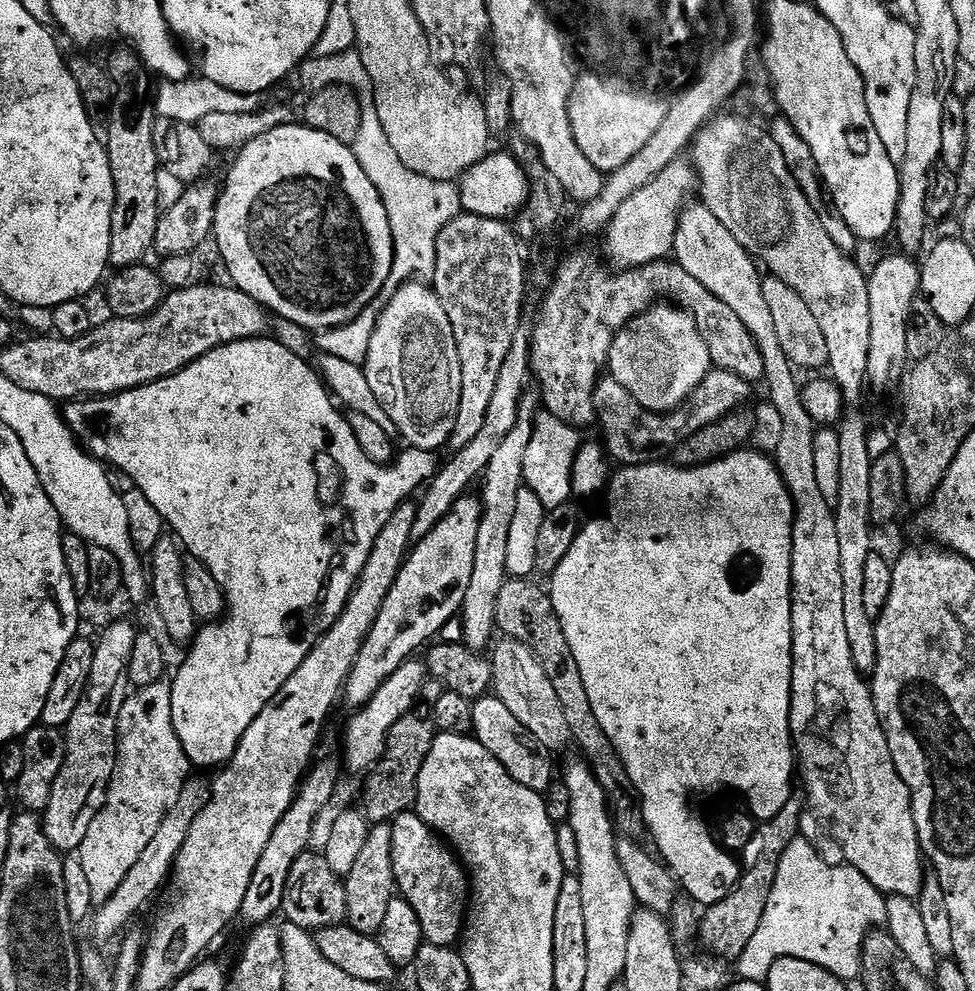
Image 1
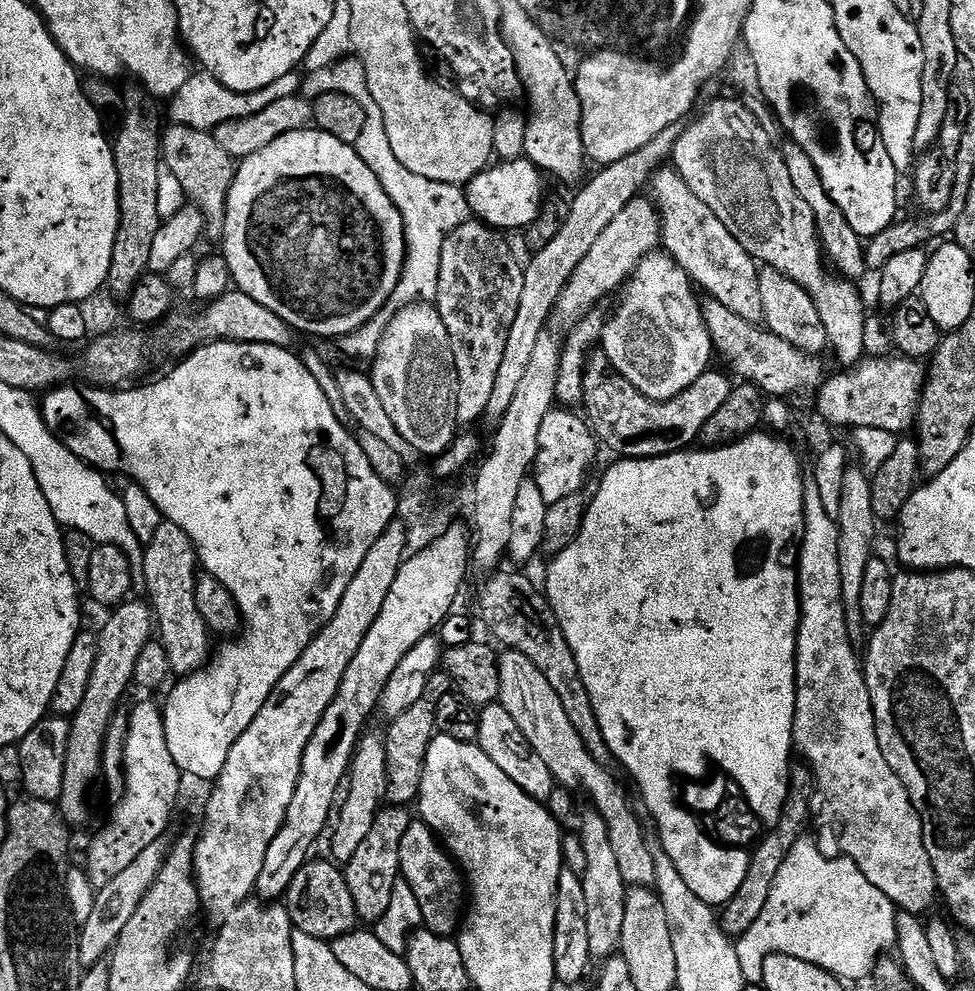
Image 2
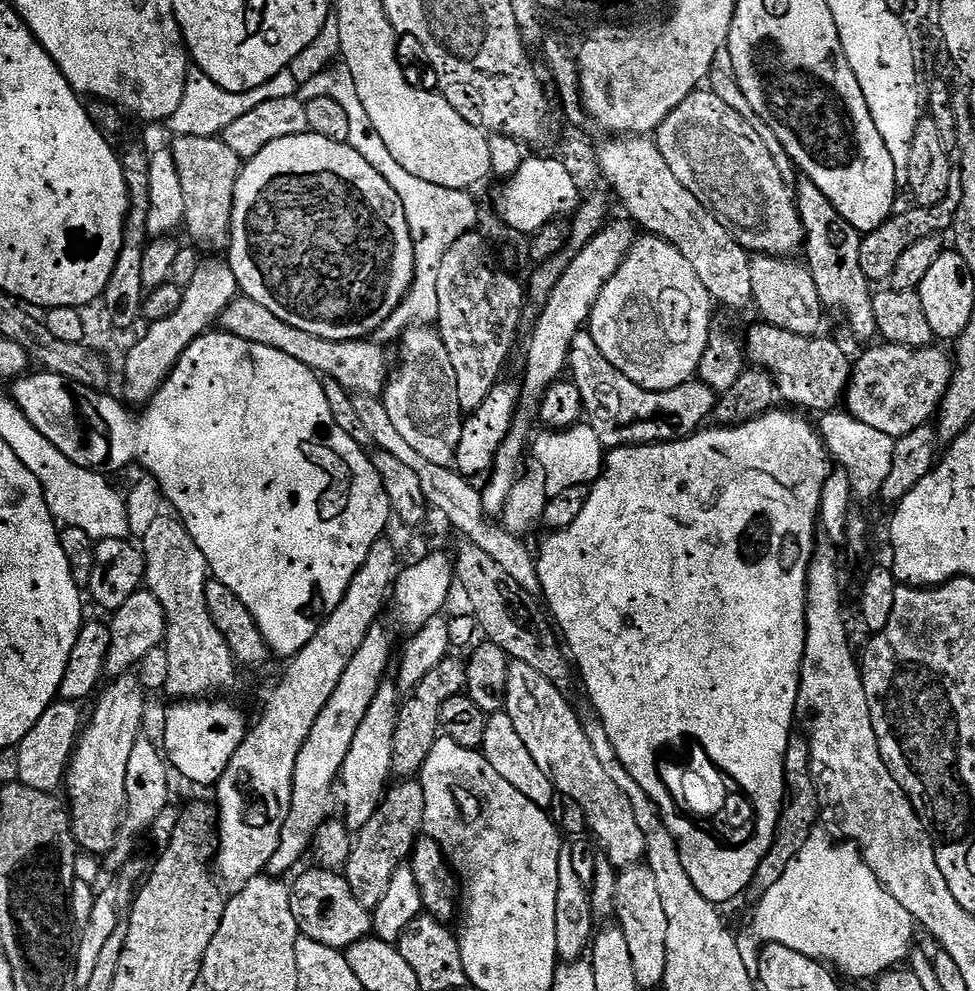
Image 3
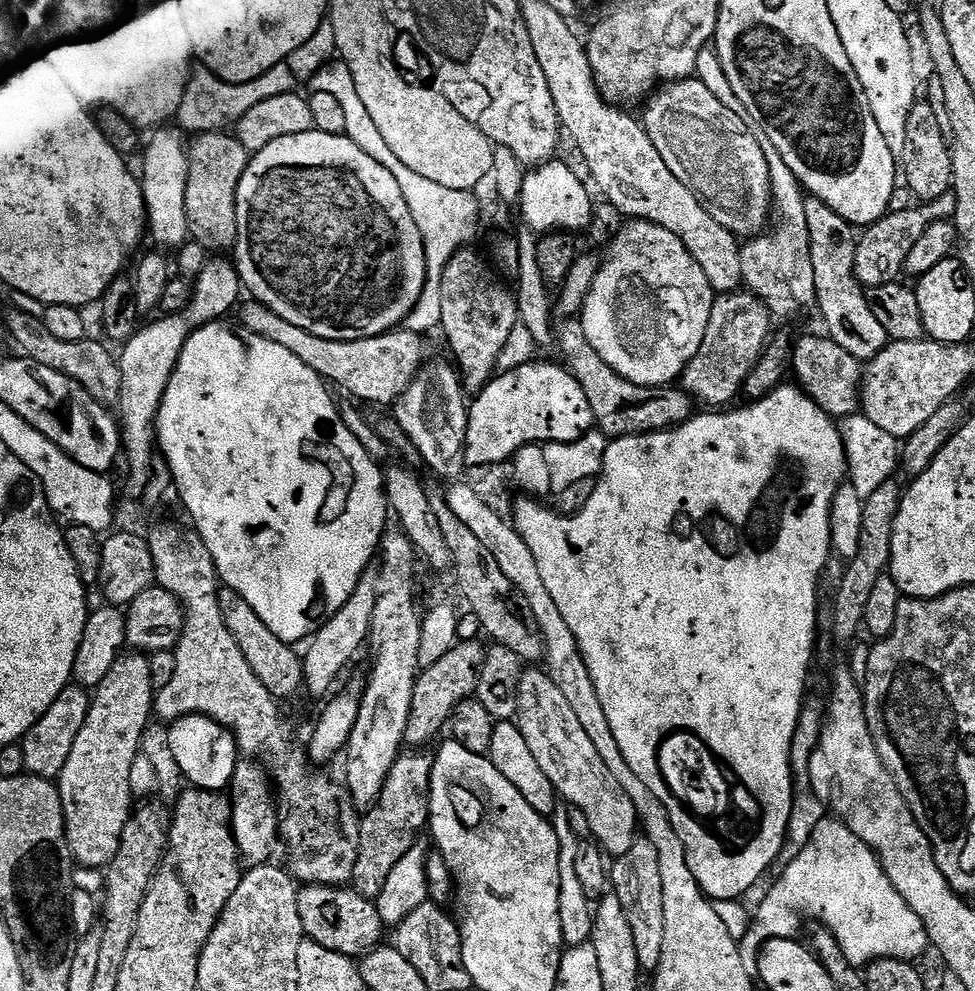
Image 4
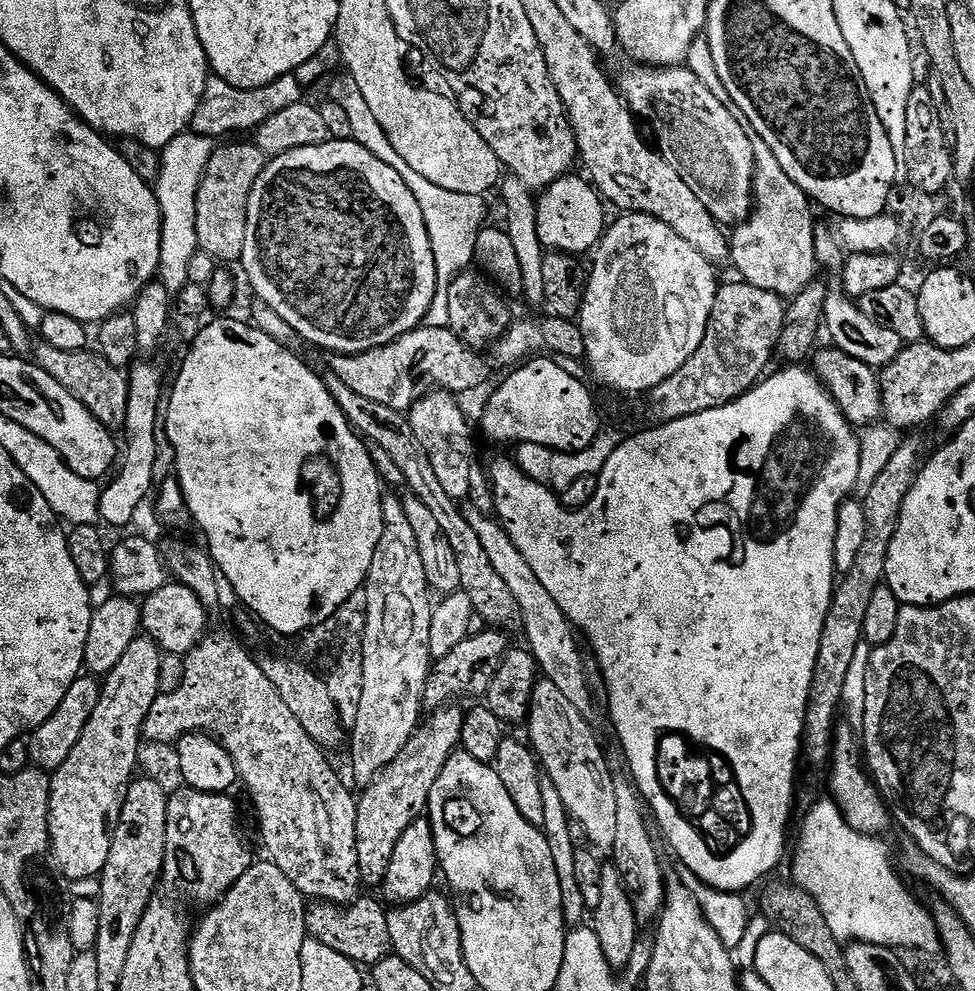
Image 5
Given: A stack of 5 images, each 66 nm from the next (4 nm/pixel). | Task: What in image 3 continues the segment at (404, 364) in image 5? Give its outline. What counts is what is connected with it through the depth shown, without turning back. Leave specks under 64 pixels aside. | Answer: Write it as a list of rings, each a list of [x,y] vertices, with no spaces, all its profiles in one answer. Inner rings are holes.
[[[243,294],[237,295],[236,300],[230,302],[230,306],[226,306],[218,324],[223,331],[234,334],[246,342],[258,342],[258,346],[270,346],[270,350],[282,350],[282,354],[298,358],[302,366],[306,366],[321,377],[334,379],[349,394],[383,397],[394,368],[393,361],[392,364],[388,361],[389,349],[383,344],[375,343],[368,338],[362,340],[318,338],[318,334],[310,334],[307,330],[298,330],[298,326],[290,326],[290,322],[282,322],[278,314],[273,314],[270,310],[266,310],[266,306],[261,306],[259,302],[254,302],[254,298]]]

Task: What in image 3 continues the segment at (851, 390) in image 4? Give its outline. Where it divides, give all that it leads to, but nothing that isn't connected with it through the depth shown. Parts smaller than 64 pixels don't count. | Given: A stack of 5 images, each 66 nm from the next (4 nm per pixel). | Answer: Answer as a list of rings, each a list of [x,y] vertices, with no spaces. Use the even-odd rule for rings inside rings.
[[[756,322],[749,330],[748,337],[743,337],[742,345],[747,363],[771,374],[779,399],[788,403],[785,405],[805,413],[823,414],[841,407],[848,391],[853,366],[853,361],[850,356],[848,360],[843,346],[827,340],[826,336],[790,334],[790,330]]]

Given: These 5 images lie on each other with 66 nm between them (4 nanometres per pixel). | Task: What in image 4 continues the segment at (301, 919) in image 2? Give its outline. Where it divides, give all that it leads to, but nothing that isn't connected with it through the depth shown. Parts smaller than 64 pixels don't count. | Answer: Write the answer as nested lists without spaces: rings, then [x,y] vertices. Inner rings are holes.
[[[305,884],[296,893],[298,898],[298,918],[302,918],[302,930],[305,937],[318,946],[326,946],[326,950],[334,950],[334,954],[362,958],[367,952],[371,952],[386,936],[386,925],[382,918],[378,918],[378,910],[371,899],[362,897],[348,886],[337,886],[331,888],[325,884]]]

